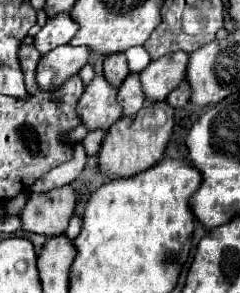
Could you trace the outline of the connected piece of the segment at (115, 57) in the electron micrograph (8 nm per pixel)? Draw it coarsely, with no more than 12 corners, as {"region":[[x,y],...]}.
{"region":[[125,52],[105,58],[105,78],[119,88],[129,74]]}

